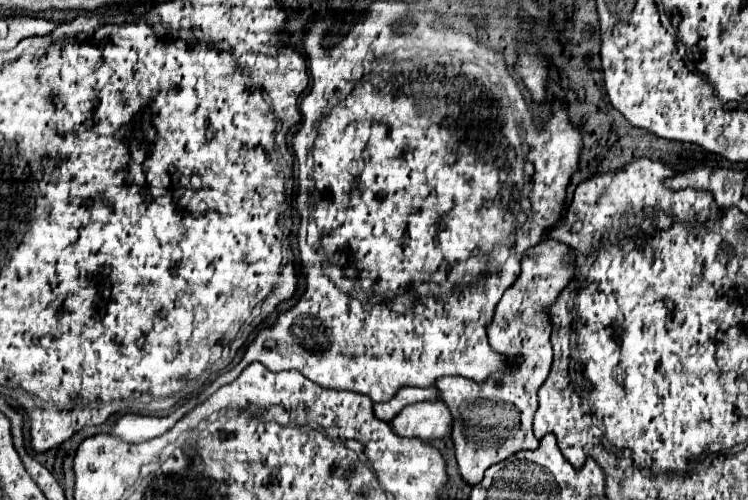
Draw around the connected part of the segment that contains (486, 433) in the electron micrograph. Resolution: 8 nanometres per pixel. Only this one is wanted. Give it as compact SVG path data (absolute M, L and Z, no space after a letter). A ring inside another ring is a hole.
M544 239L540 245L532 247L526 257L522 259L522 273L520 277L514 281L512 287L506 289L506 293L502 295L496 313L494 313L494 321L488 327L488 341L492 345L492 349L496 349L498 353L504 355L522 355L524 361L518 367L516 373L512 375L494 375L490 377L486 383L478 385L478 397L474 401L466 401L466 403L458 403L456 407L460 407L460 411L454 411L454 425L460 429L454 429L454 449L456 449L456 461L460 467L460 475L466 483L480 483L484 477L484 471L498 463L504 461L506 457L510 457L512 453L520 451L520 449L536 449L538 447L538 439L534 437L532 431L532 421L534 421L534 411L538 409L538 389L544 385L550 367L552 367L552 343L550 343L550 313L546 313L544 309L550 307L558 295L562 293L562 289L570 283L570 279L574 277L576 271L576 255L574 251L554 239Z

